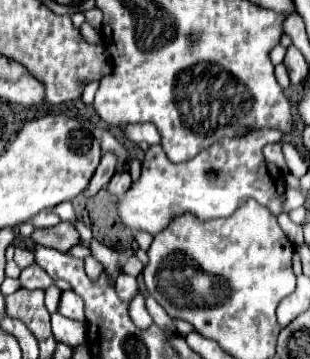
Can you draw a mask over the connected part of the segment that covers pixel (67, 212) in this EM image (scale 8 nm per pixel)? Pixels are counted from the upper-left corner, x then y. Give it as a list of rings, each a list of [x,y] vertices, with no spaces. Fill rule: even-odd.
[[[62,202],[62,204],[58,204],[56,208],[52,208],[58,216],[60,216],[60,220],[62,222],[70,222],[70,224],[76,224],[76,216],[74,216],[74,208],[72,208],[72,204],[70,202]]]

